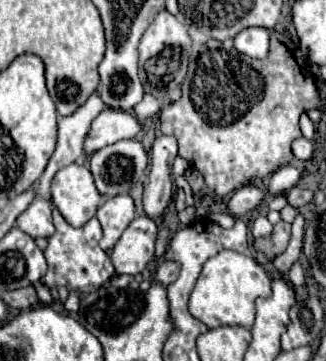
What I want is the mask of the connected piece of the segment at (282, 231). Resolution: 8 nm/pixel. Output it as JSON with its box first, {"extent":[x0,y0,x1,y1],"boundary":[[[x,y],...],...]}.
{"extent":[255,221,291,259],"boundary":[[[279,221],[273,229],[273,235],[269,239],[255,239],[255,249],[263,251],[269,259],[283,253],[291,237],[291,225],[285,221]]]}

